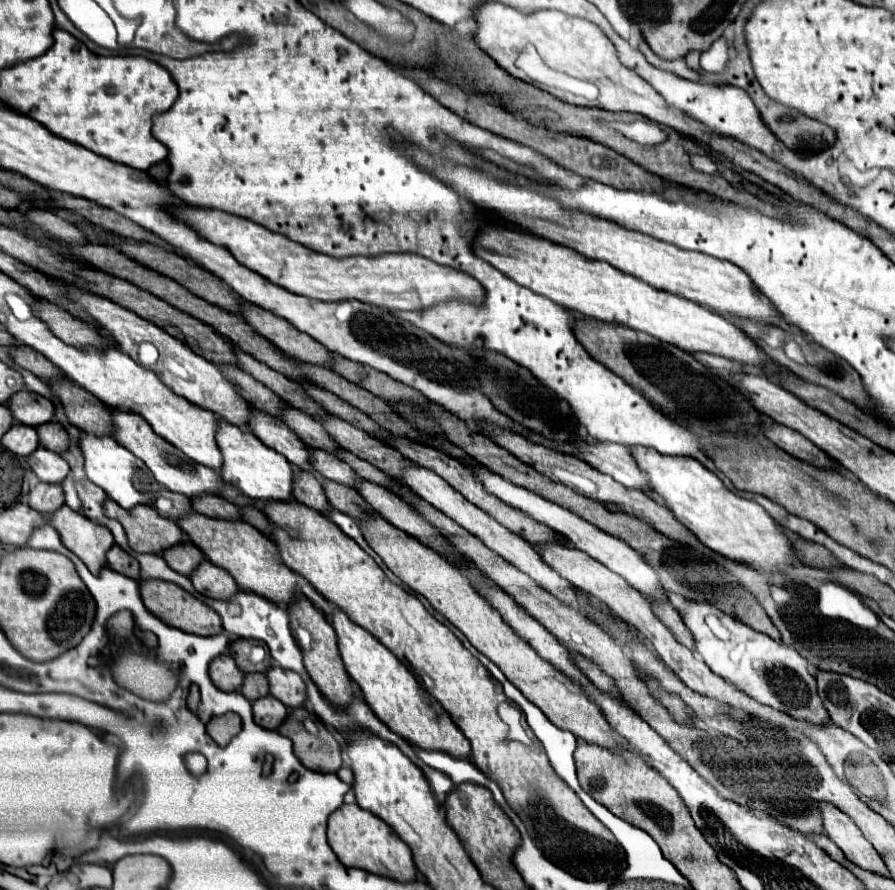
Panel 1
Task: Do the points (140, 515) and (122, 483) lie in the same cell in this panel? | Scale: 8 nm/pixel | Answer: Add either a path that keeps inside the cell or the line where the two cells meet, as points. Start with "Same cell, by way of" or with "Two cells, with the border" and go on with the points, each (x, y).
Two cells, with the border (107, 498), (116, 501), (124, 509), (133, 509), (139, 504), (150, 504)

